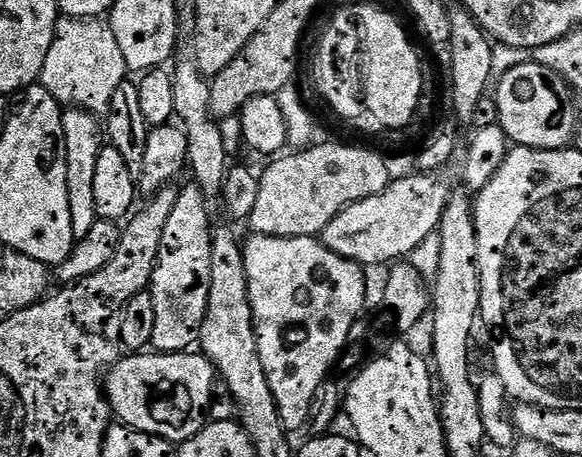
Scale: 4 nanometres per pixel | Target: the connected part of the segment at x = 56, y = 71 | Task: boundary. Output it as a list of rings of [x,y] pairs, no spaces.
[[[67,16],[57,19],[54,40],[43,61],[38,82],[61,105],[88,110],[97,116],[107,115],[113,97],[127,76],[125,56],[107,19]]]

